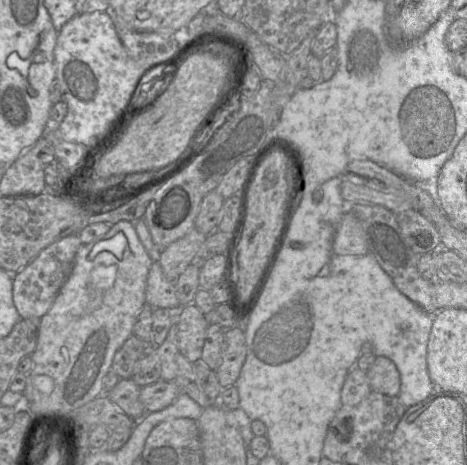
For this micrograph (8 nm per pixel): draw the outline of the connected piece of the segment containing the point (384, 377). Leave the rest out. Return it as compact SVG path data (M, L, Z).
M375 356L374 363L366 373L371 390L388 396L398 396L400 373L388 357Z

